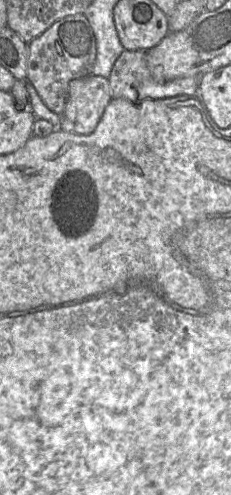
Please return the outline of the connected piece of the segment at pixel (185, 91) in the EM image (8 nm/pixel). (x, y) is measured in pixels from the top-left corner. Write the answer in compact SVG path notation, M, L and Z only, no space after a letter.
M124 50L116 60L110 77L108 78L112 99L121 98L133 103L140 103L147 99L166 99L180 95L194 95L198 93L200 77L178 78L169 82L155 81L146 63L146 51Z

